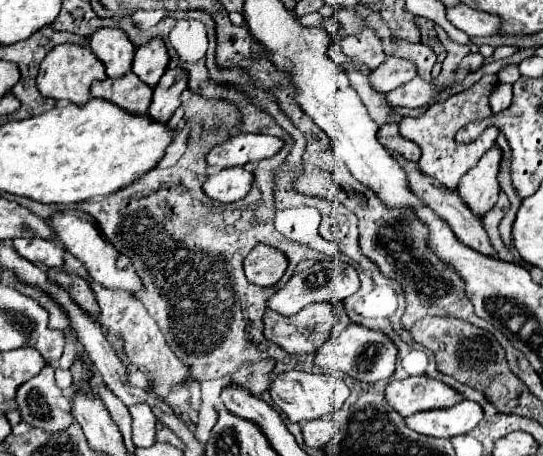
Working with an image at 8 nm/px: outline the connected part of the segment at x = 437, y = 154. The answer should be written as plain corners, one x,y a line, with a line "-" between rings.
483,74
483,78
477,84
473,84
471,88
447,98
445,102
437,102
437,104
429,106
423,114
419,114
415,118
403,116
403,120
399,122
399,132
403,134
403,138
411,138
415,144
419,144
419,148
423,152
423,156
419,160
419,168
425,174
437,178
449,190
455,190
461,176
465,174
465,170
475,166
475,162
481,158
481,154
485,154
485,150
489,150
489,146
495,144
495,138
499,134
499,130
495,126
487,126
477,140
467,142
467,144
459,144
455,140
455,134
459,128
467,126
469,122
485,120
493,114
491,106
489,106
489,96
497,88
497,84
499,84
499,80
495,74

